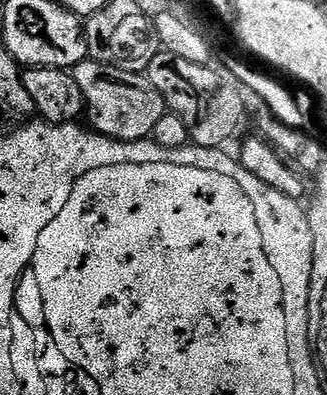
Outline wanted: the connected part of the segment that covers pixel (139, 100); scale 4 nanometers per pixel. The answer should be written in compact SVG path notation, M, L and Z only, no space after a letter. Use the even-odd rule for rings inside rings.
M92 61L78 63L76 67L72 68L71 74L75 77L75 81L79 81L79 89L83 89L88 126L98 135L105 135L109 139L121 139L125 143L140 143L152 136L159 117L163 117L167 113L163 97L159 93L159 89L155 89L155 85L151 85L148 74L115 69L111 65Z

